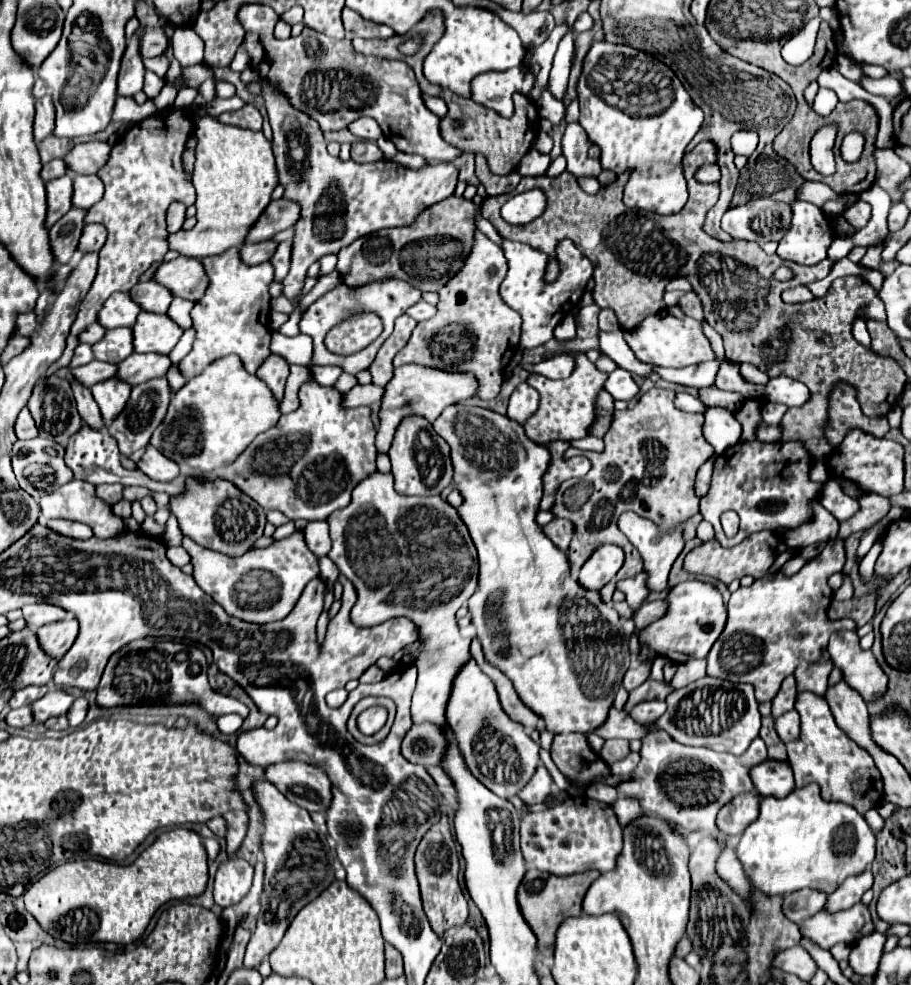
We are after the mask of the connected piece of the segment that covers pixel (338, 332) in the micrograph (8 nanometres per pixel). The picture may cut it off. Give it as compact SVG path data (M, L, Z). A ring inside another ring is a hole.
M366 313L366 317L354 317L350 321L344 321L342 325L336 325L326 337L326 347L334 353L350 355L364 349L380 333L382 323L378 321L378 317L374 317L374 313Z

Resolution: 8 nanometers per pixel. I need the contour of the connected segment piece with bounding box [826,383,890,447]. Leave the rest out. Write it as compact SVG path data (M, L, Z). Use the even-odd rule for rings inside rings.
M840 383L840 387L836 387L830 397L830 425L826 429L826 439L830 441L830 445L838 447L846 433L852 429L860 429L872 437L884 437L890 425L886 417L868 419L866 415L862 415L854 389Z

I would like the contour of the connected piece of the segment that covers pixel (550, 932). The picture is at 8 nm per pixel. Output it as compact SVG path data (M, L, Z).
M530 869L526 877L522 879L522 885L518 889L518 901L522 905L522 913L530 927L534 927L534 933L538 937L538 953L542 961L550 967L554 957L554 945L556 945L556 929L558 925L568 919L582 913L582 899L592 885L592 881L598 879L598 871L586 871L580 875L570 877L556 877L550 873L540 873L538 869Z

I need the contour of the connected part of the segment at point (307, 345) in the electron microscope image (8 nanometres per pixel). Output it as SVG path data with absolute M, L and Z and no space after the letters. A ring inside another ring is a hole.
M274 331L270 349L274 353L282 355L292 365L312 367L312 341L310 341L310 337L306 337L302 333L298 337L286 337L286 335Z

